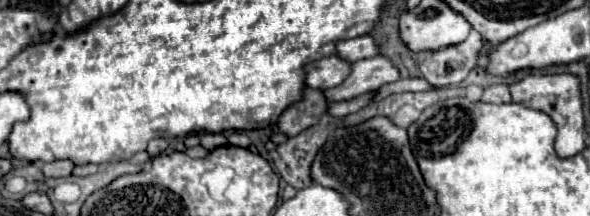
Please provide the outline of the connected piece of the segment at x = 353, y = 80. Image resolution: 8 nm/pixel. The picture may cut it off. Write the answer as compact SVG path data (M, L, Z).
M375 56L375 58L355 62L351 66L347 80L343 80L343 84L335 88L325 90L323 94L327 102L343 102L373 92L379 86L395 80L399 80L399 70L391 64L391 60L385 56Z

